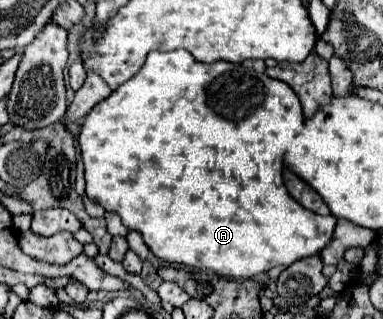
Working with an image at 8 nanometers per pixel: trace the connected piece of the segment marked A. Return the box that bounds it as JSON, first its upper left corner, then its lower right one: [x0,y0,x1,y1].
[80,49,336,279]

